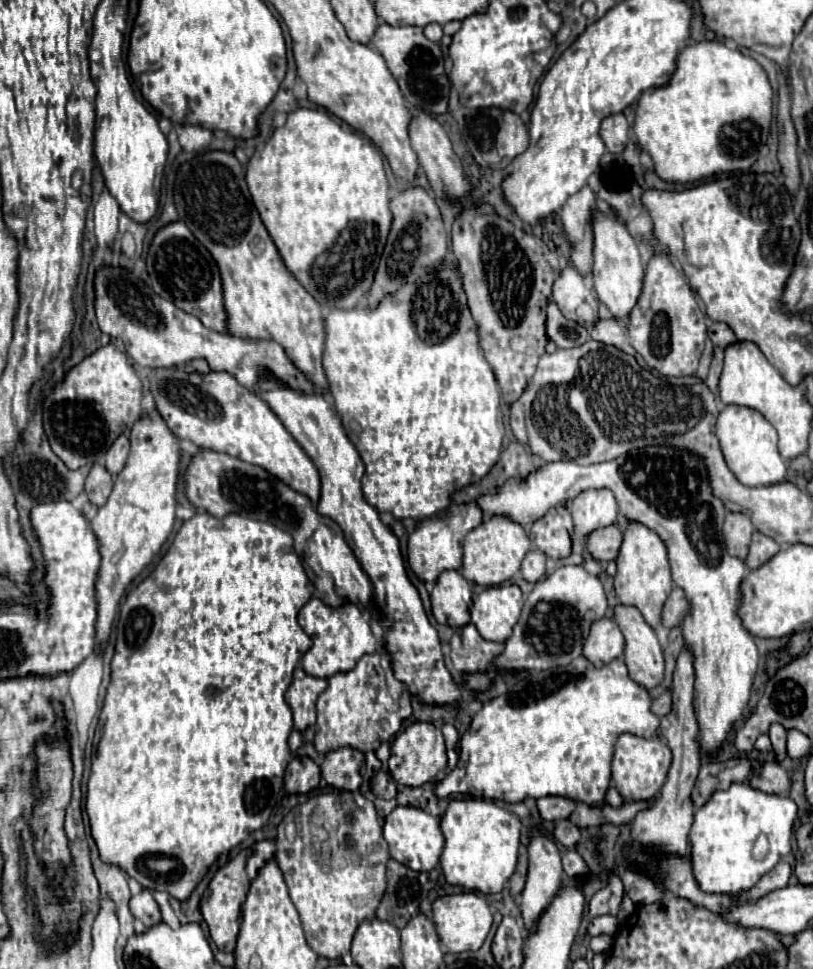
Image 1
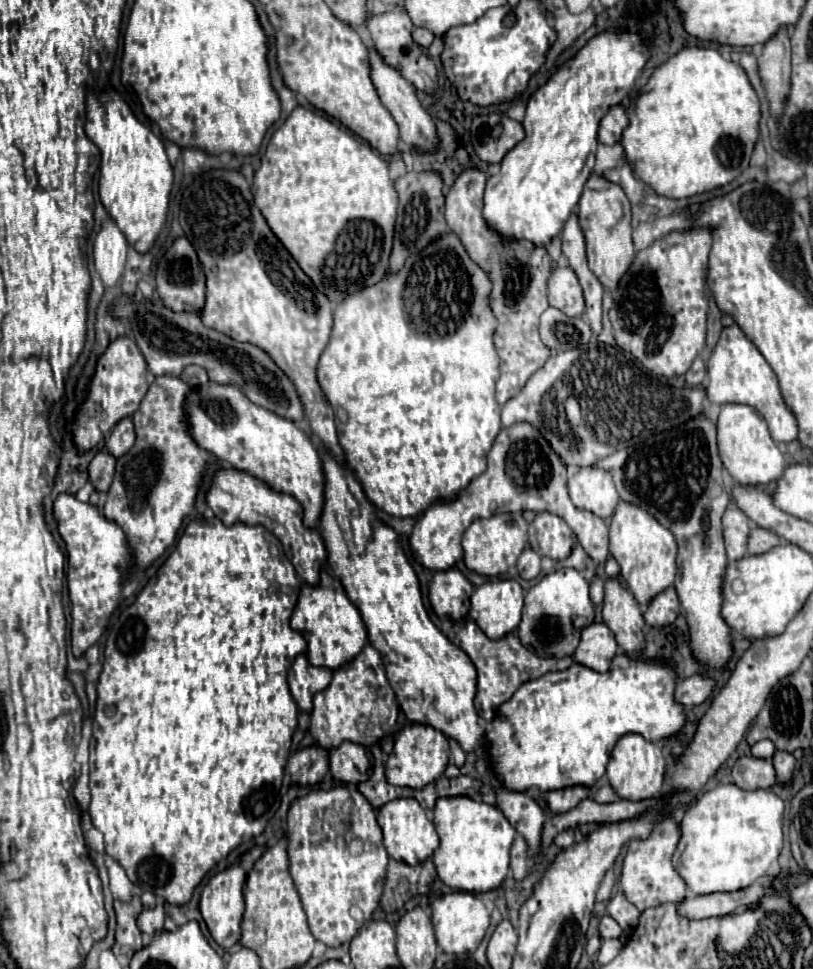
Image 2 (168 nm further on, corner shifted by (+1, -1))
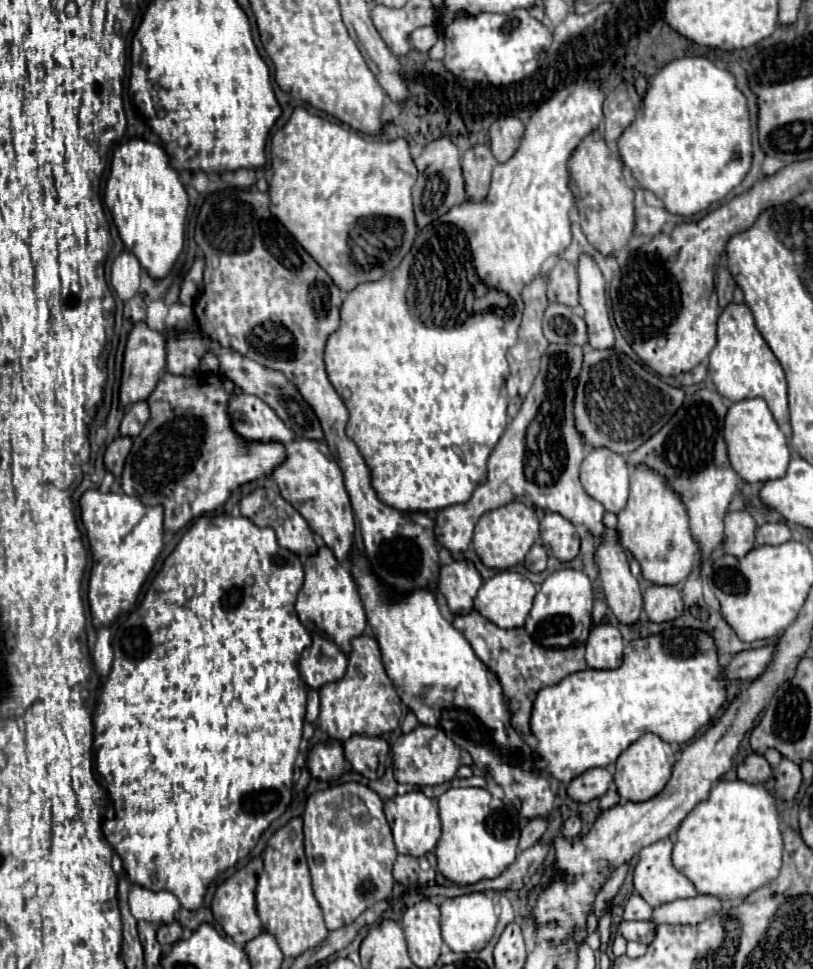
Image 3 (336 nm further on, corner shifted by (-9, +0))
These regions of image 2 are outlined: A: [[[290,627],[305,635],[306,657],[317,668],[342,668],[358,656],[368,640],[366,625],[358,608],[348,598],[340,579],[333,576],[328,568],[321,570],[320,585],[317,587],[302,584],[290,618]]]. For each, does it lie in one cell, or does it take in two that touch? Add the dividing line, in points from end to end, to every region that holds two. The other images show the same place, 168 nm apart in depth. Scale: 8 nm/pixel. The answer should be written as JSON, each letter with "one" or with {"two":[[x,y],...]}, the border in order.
{"A":"one"}

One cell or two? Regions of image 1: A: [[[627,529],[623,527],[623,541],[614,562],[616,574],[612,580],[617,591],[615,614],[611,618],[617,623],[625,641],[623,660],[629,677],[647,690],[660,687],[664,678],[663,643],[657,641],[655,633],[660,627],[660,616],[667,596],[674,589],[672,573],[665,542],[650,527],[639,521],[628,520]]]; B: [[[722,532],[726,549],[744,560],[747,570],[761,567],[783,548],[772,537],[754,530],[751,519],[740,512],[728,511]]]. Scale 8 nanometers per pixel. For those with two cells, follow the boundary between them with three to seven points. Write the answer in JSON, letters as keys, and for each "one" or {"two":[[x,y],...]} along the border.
{"A":{"two":[[617,603],[633,605],[641,613],[644,620],[656,629]]},"B":{"two":[[754,530],[751,534],[751,541],[745,559]]}}

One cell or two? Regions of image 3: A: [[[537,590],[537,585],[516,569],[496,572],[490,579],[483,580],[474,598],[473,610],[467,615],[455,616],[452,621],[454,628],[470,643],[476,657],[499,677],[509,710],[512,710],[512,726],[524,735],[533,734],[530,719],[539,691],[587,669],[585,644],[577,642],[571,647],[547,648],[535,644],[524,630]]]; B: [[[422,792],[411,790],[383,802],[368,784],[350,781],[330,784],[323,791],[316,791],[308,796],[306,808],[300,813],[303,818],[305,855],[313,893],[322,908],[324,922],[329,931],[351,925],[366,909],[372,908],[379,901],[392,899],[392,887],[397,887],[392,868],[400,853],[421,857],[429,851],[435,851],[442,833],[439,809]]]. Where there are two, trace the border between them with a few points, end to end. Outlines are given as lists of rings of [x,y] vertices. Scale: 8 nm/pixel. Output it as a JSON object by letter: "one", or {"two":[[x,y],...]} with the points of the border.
{"A":{"two":[[473,610],[477,610],[489,621],[501,628],[522,626]]},"B":{"two":[[384,802],[382,807],[383,813],[389,824],[395,850],[398,854]]}}

